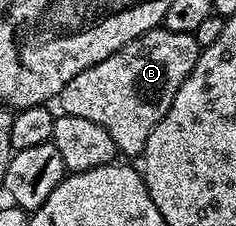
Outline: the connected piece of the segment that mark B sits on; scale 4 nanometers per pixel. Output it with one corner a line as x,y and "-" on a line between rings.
165,28
150,30
134,38
124,48
120,48
112,56
100,60
100,64
90,66
84,72
72,76
68,84
58,94
57,105
60,104
61,113
68,116
80,116
92,120
92,124
100,124
108,136
112,136
115,147
122,150
128,157
137,159
146,150
148,136
152,136
152,128
160,124
160,120
168,112
180,84
192,72
200,53
200,47
193,34
172,32

